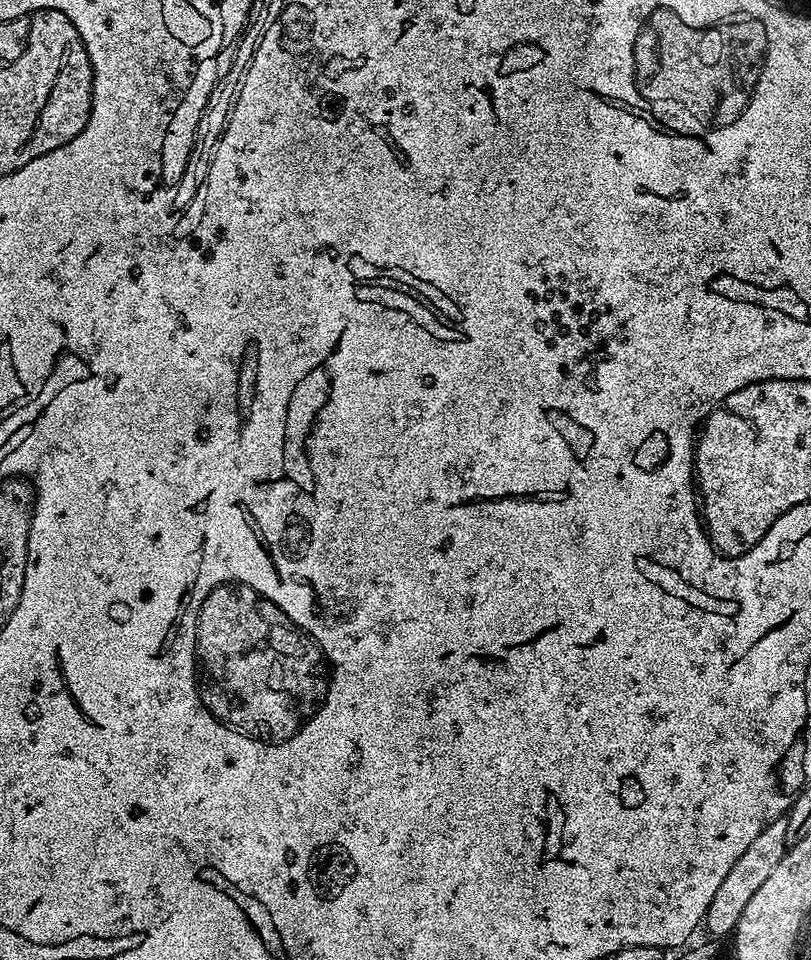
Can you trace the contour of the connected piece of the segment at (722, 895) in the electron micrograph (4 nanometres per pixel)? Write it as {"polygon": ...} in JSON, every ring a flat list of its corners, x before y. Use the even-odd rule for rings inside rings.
{"polygon":[[787,815,779,816,774,822,764,827,762,834,758,834,758,838,750,842,750,846,746,846,742,858,734,862,730,874,726,874,722,886,718,886,718,894,714,894,714,902,710,902,706,910,703,923,705,929,709,928,716,936,724,936,727,932,728,935,735,933,739,919,743,910,749,905,750,898,761,889,762,882,769,878,770,873,777,868,778,862,782,862,782,858,788,853,790,845,786,838,787,825]]}

